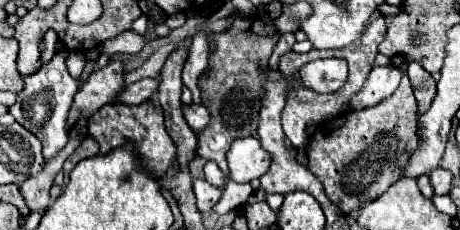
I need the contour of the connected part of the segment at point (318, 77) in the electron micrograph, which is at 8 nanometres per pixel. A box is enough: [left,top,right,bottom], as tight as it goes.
[299,59,347,93]

